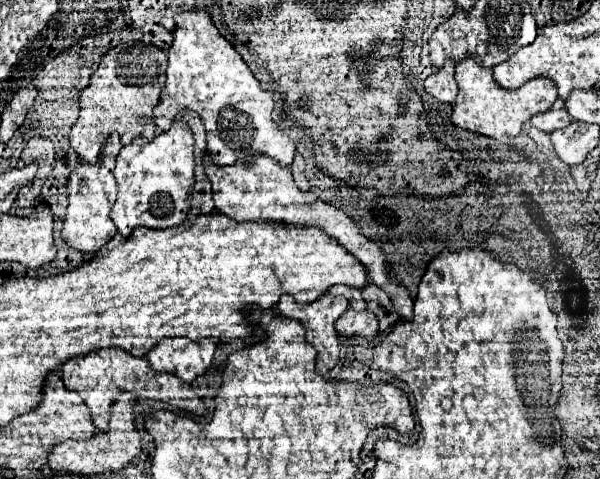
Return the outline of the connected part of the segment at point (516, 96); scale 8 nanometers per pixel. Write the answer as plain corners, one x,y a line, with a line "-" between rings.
461,60
455,66
455,80
459,84
459,94
453,102
453,114
451,122
455,126
461,126
465,130
491,136
497,142
509,142
513,136
517,136
523,128
523,124
539,112
545,112
553,106
557,100
555,82
537,76
535,80
527,80
519,90
507,90
499,88
499,84
493,78
491,68
483,68
475,64
475,60

